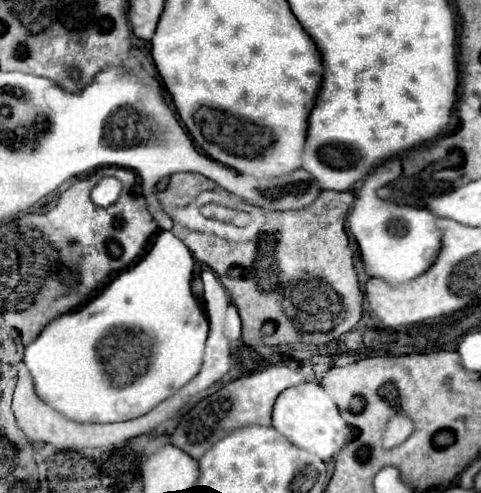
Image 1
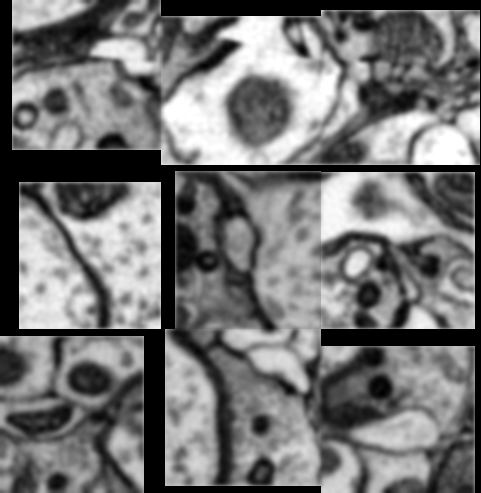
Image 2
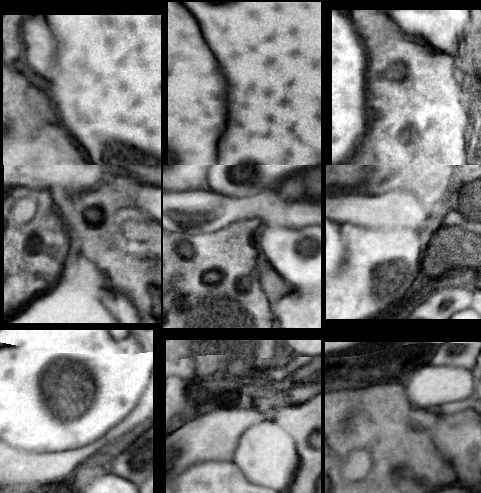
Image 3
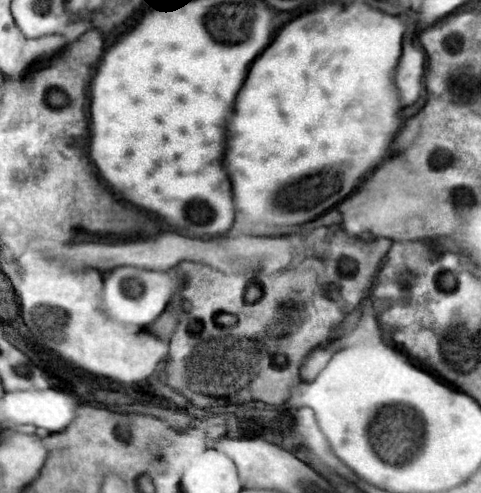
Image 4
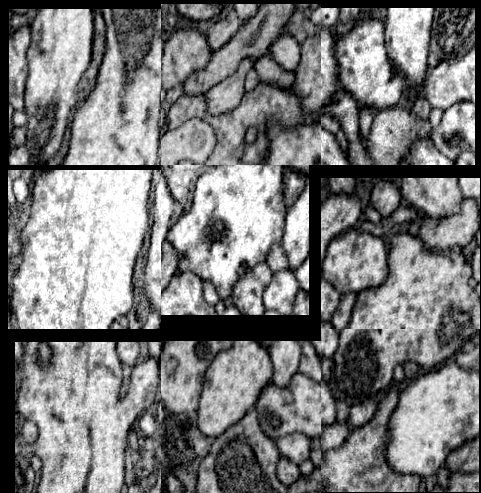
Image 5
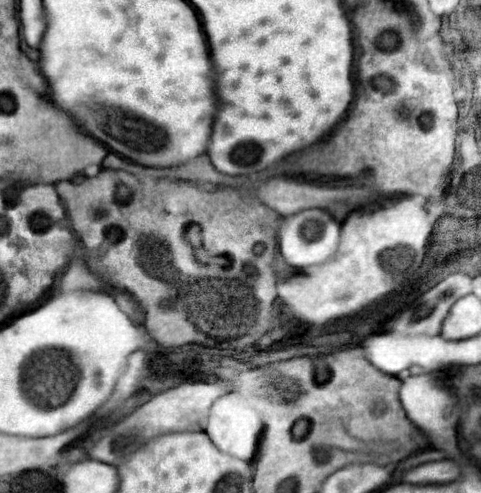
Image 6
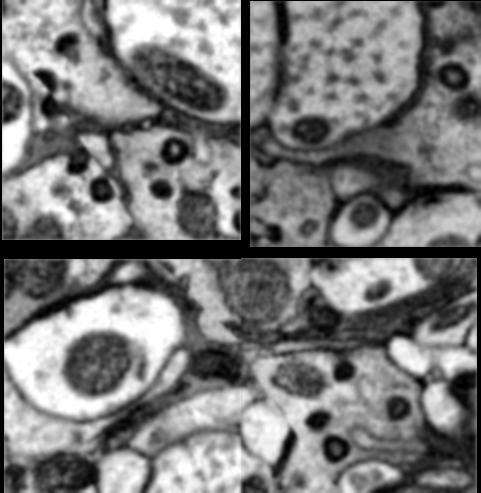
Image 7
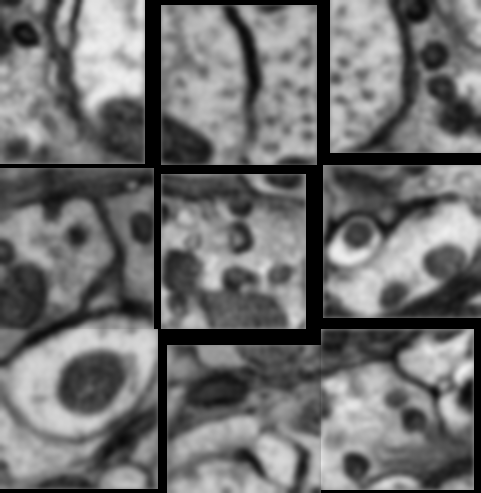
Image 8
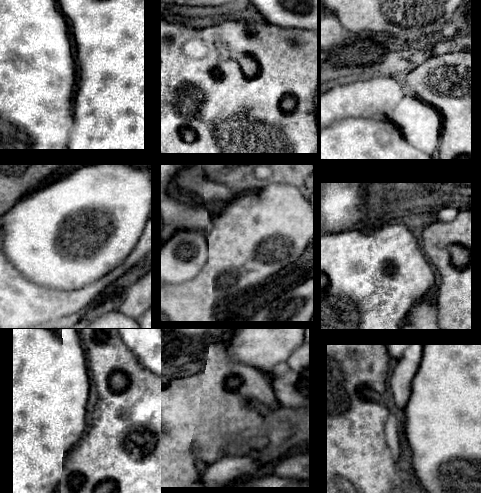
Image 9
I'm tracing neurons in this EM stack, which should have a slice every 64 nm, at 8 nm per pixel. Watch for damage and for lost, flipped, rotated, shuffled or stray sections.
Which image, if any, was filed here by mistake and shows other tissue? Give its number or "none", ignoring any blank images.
5

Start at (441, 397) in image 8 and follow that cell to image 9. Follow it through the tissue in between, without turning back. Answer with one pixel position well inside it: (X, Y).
(288, 396)

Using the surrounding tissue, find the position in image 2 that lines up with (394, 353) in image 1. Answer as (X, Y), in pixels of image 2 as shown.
(58, 63)

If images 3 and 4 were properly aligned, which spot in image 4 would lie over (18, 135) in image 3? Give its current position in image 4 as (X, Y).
(425, 168)

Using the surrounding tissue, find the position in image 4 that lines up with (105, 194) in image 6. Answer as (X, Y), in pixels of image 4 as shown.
(339, 250)

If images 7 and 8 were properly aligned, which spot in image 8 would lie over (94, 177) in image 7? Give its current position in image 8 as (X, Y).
(69, 223)

